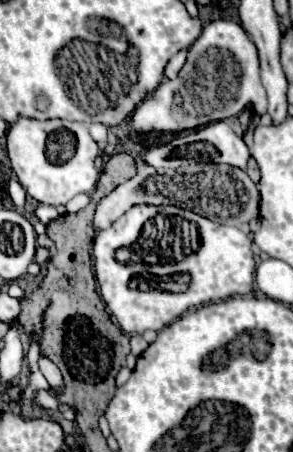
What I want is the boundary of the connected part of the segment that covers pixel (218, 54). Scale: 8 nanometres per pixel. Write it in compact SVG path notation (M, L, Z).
M216 20L202 28L202 34L188 50L188 60L180 74L174 80L162 80L154 94L134 110L130 134L142 142L150 132L176 134L188 128L202 128L210 122L232 118L244 108L254 108L259 115L267 113L268 109L260 80L258 50L240 24Z

